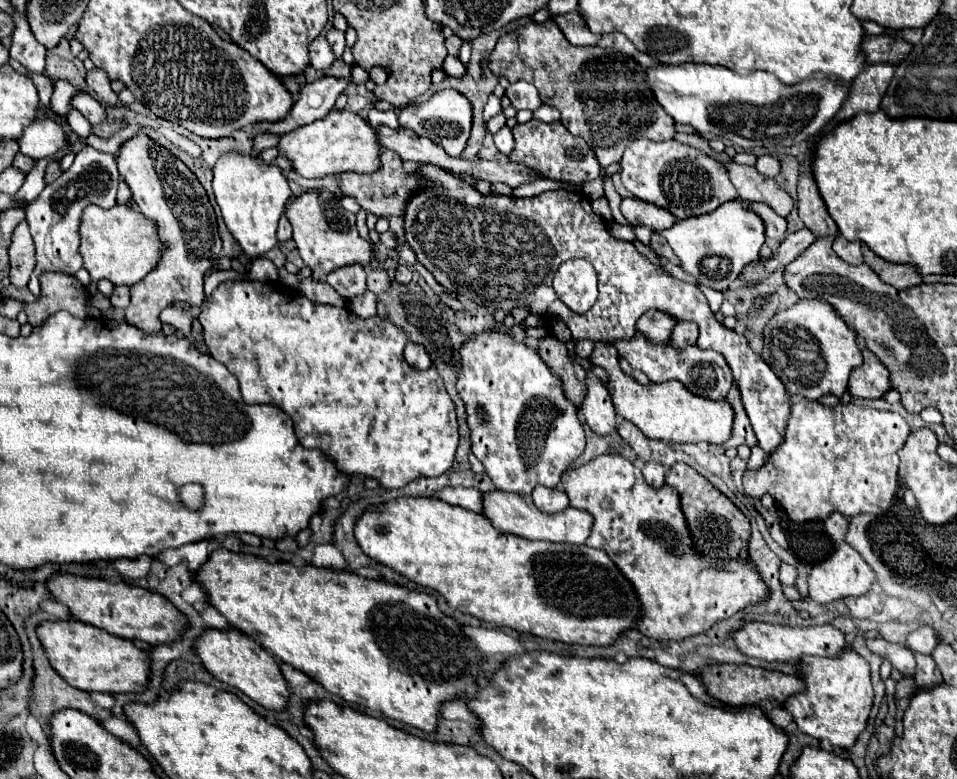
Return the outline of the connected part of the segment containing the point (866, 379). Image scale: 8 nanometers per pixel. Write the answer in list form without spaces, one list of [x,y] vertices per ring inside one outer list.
[[[862,348],[866,356],[864,364],[854,368],[848,382],[848,392],[858,398],[882,398],[890,388],[890,372],[888,368],[870,354],[868,348]]]

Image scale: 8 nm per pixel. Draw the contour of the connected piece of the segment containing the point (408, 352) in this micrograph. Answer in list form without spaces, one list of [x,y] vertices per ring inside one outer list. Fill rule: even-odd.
[[[408,344],[406,350],[404,350],[404,358],[418,372],[424,372],[424,370],[430,368],[430,356],[428,356],[428,352],[424,348],[420,348],[418,344]]]

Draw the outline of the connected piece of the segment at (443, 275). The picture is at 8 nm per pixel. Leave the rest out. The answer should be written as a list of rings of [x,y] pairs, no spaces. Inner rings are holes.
[[[418,164],[416,170],[412,172],[412,176],[422,184],[422,188],[418,188],[418,190],[408,198],[408,202],[406,202],[406,210],[404,210],[404,232],[406,232],[406,242],[408,242],[410,248],[414,250],[418,262],[420,262],[420,264],[436,278],[436,282],[442,284],[448,292],[456,294],[458,298],[466,298],[466,300],[472,300],[472,302],[476,302],[476,304],[484,304],[484,306],[488,306],[488,308],[502,310],[502,312],[506,312],[506,316],[512,316],[512,310],[514,310],[514,308],[526,308],[530,314],[538,316],[538,318],[540,318],[542,322],[546,322],[546,324],[548,324],[550,320],[562,320],[562,322],[570,328],[570,332],[572,332],[572,336],[574,336],[576,342],[578,342],[578,340],[586,340],[586,338],[588,338],[588,340],[594,340],[594,342],[608,342],[608,344],[614,344],[614,342],[618,342],[618,340],[630,340],[630,338],[634,336],[634,324],[636,324],[636,320],[638,320],[642,314],[646,314],[648,310],[664,312],[664,314],[668,314],[670,318],[674,318],[676,322],[696,322],[696,324],[698,324],[698,330],[700,330],[700,336],[698,336],[698,342],[696,342],[698,348],[702,348],[702,350],[716,350],[716,352],[720,352],[720,354],[726,358],[726,362],[728,362],[728,366],[730,366],[730,370],[732,370],[734,382],[736,382],[736,386],[738,386],[738,390],[740,390],[744,410],[746,410],[746,414],[748,414],[748,418],[750,418],[750,424],[752,424],[752,430],[754,430],[754,434],[756,434],[756,438],[758,438],[758,446],[760,446],[764,452],[768,452],[768,454],[770,454],[772,450],[776,450],[776,446],[780,446],[780,440],[782,440],[782,436],[784,436],[784,424],[786,424],[786,418],[788,418],[788,412],[790,412],[788,394],[786,394],[786,390],[784,390],[784,384],[776,378],[776,374],[768,368],[768,364],[760,358],[760,354],[756,354],[756,352],[748,346],[748,340],[746,340],[744,336],[740,336],[740,334],[736,334],[736,332],[732,332],[732,330],[726,330],[718,320],[714,320],[714,314],[712,314],[712,310],[710,310],[710,306],[708,306],[708,302],[706,302],[706,296],[700,292],[700,288],[698,288],[696,284],[688,284],[688,282],[682,282],[682,280],[678,280],[678,278],[674,278],[674,276],[668,276],[662,268],[658,268],[658,266],[650,264],[646,258],[642,258],[630,242],[612,238],[610,232],[608,232],[608,228],[606,228],[606,222],[604,222],[600,216],[594,218],[594,210],[592,210],[590,198],[588,198],[586,194],[582,194],[582,192],[564,192],[564,190],[548,190],[548,192],[542,192],[542,194],[532,196],[532,198],[514,198],[514,196],[500,196],[500,194],[488,194],[488,196],[484,196],[484,194],[480,194],[480,192],[476,190],[476,186],[472,186],[472,182],[468,182],[466,178],[456,176],[456,174],[452,174],[452,172],[444,172],[444,168],[440,168],[440,166],[436,166],[436,164]],[[570,258],[588,260],[588,262],[594,266],[596,274],[598,274],[598,292],[600,292],[600,294],[598,294],[596,304],[594,304],[586,314],[576,314],[576,312],[568,310],[568,308],[556,298],[554,288],[552,288],[552,276],[554,276],[554,272],[558,270],[558,266],[560,266],[562,262],[566,262],[566,260],[570,260]]]

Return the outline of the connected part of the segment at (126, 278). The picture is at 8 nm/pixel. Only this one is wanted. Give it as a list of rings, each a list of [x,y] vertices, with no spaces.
[[[116,204],[110,210],[100,206],[88,206],[82,214],[82,222],[78,228],[80,234],[80,256],[84,260],[84,268],[90,272],[91,284],[87,289],[92,297],[98,280],[110,280],[114,284],[136,284],[148,274],[160,258],[160,240],[156,236],[156,224],[144,218],[140,212],[128,210],[124,204]]]

